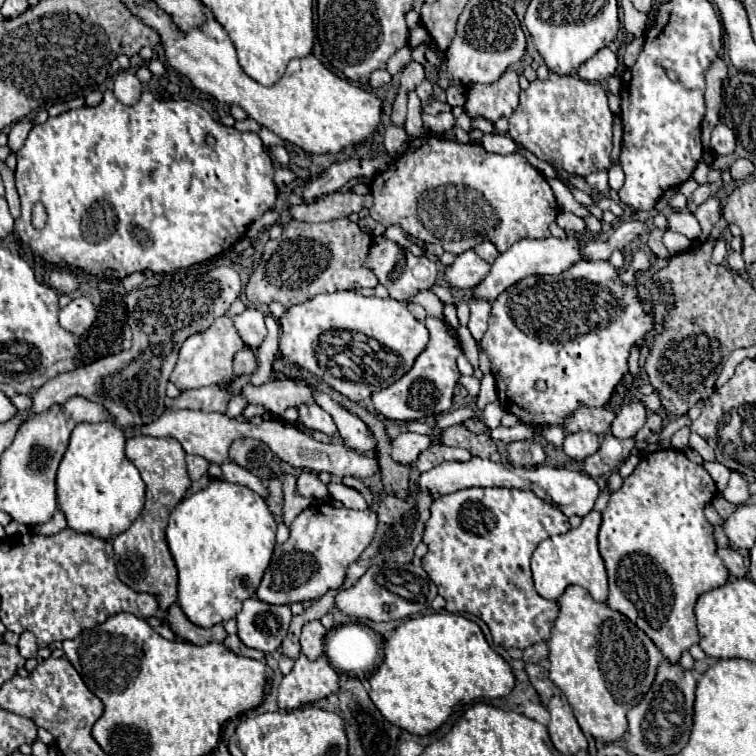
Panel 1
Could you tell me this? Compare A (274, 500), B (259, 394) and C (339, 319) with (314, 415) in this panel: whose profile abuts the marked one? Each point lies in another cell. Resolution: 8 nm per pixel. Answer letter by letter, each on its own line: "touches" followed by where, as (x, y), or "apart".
A: apart
B: touches (305, 403)
C: apart

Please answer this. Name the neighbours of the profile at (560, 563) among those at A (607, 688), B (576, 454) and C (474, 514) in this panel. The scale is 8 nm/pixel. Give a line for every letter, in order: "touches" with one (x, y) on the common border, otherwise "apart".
A: touches (585, 589)
B: apart
C: touches (531, 570)

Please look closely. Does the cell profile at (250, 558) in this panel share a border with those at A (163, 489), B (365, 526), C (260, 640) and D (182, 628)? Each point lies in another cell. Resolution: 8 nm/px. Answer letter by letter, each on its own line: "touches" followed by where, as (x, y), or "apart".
A: touches (170, 551)
B: touches (265, 570)
C: touches (242, 604)
D: touches (195, 623)

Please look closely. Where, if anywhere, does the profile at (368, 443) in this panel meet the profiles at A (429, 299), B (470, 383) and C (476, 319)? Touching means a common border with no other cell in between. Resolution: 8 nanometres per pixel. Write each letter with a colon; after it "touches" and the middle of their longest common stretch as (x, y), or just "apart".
A: apart
B: apart
C: apart

